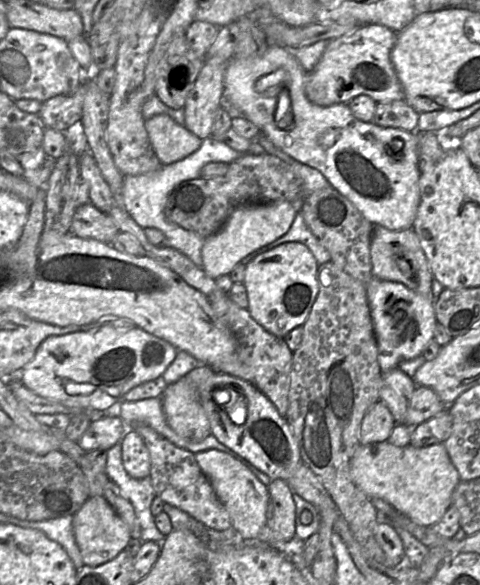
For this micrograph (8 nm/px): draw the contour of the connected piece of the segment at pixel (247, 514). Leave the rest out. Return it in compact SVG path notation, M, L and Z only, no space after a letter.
M209 449L196 453L195 459L227 510L231 528L240 538L258 538L266 525L266 511L270 500L268 486L264 485L243 463L227 453Z

